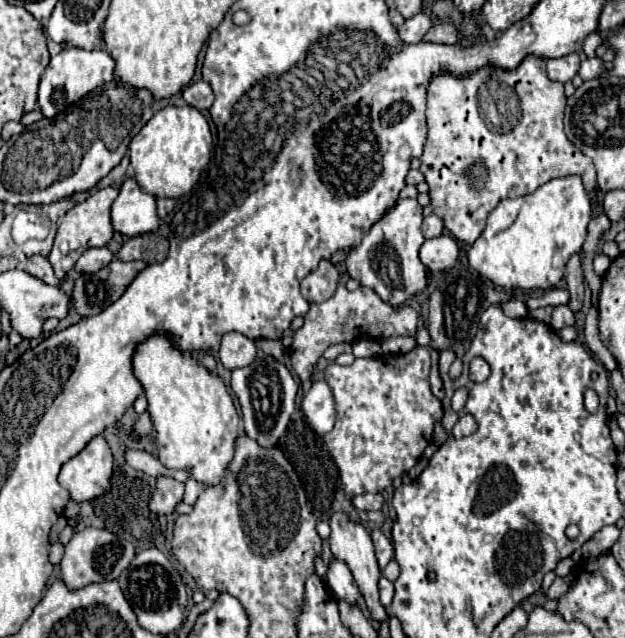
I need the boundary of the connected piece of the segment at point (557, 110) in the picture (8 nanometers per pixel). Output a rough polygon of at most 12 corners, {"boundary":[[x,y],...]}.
{"boundary":[[544,59],[436,75],[420,171],[472,245],[502,199],[578,175]]}

